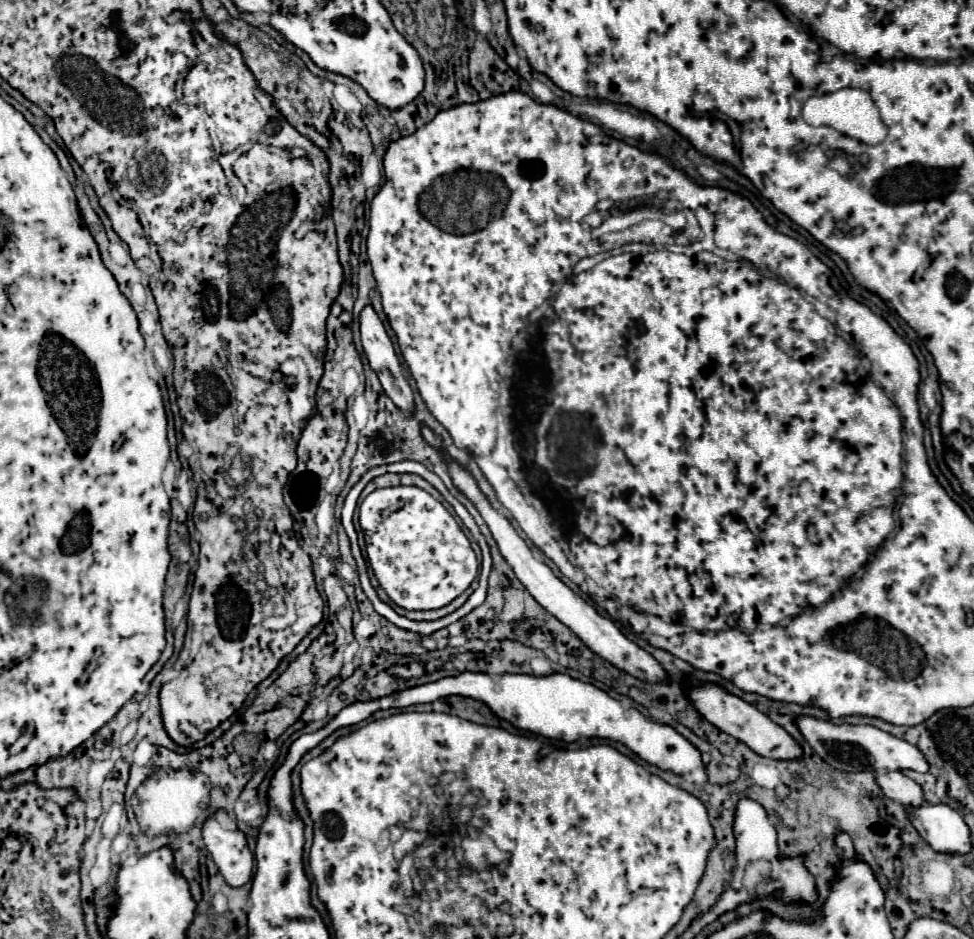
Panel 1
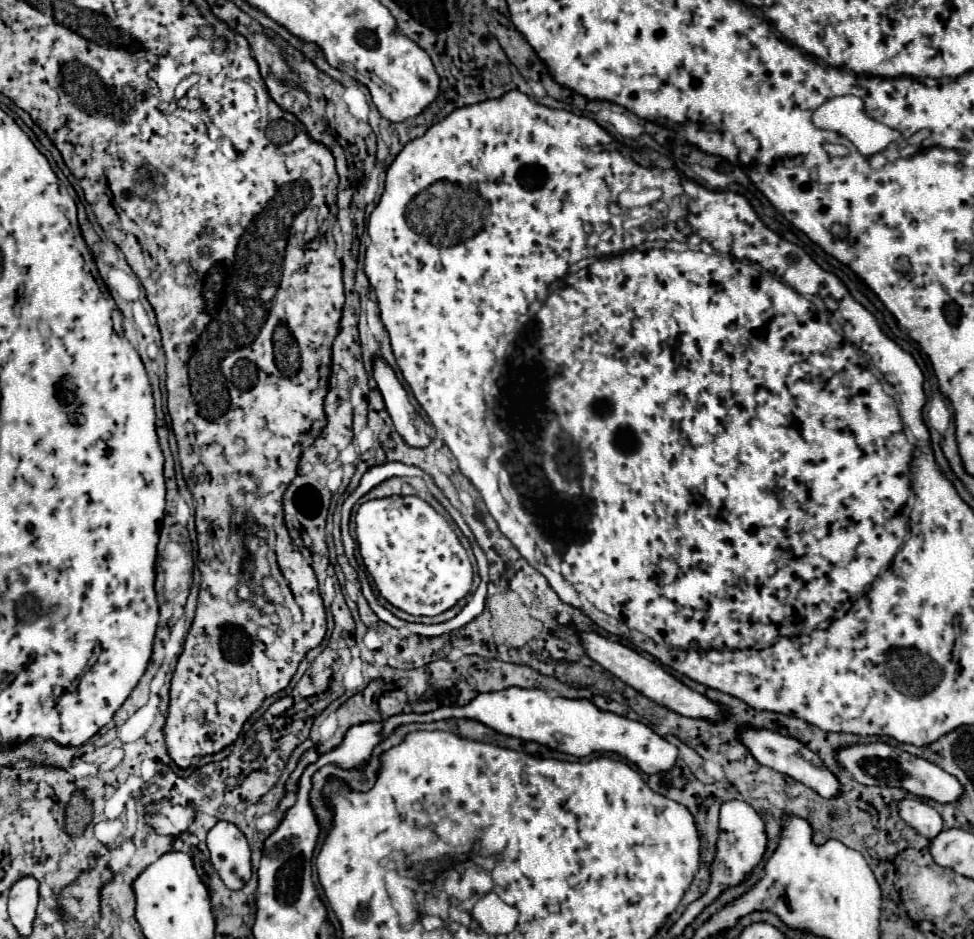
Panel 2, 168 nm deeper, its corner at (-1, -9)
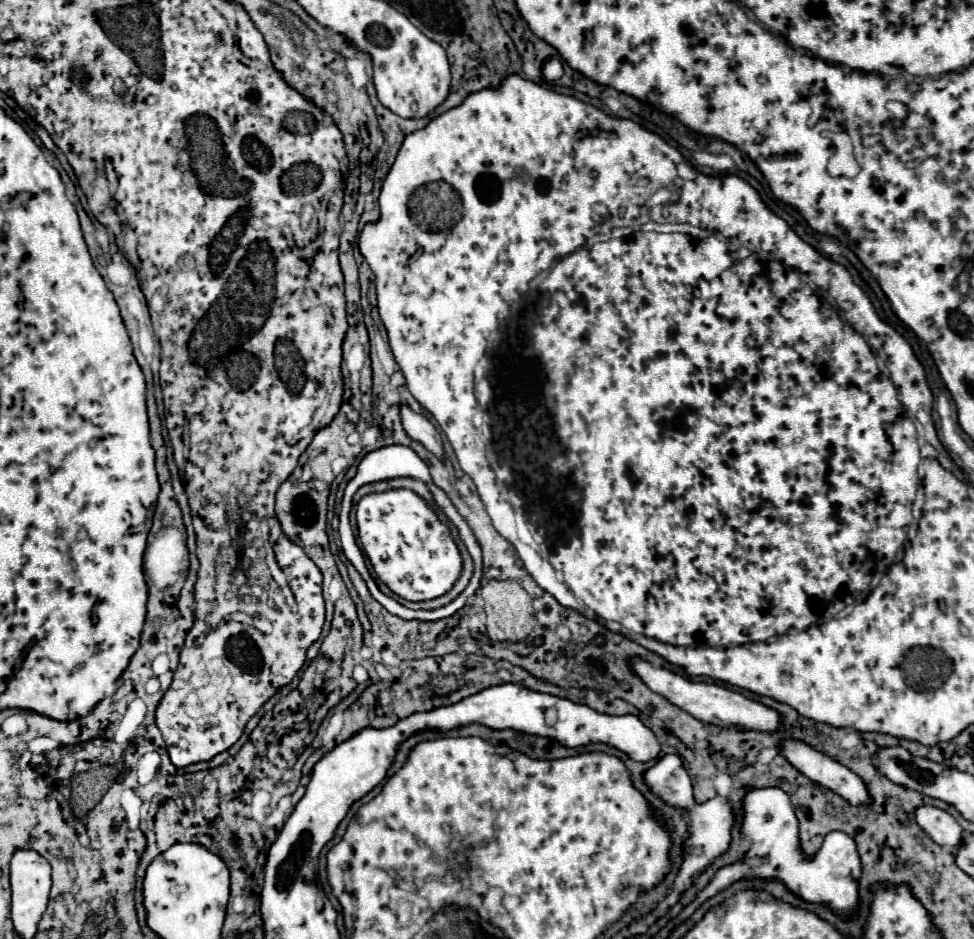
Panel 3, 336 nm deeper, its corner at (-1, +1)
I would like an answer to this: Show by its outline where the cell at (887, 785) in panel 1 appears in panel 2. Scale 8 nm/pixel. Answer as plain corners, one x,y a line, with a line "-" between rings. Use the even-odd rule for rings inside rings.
915,798
915,800
901,800
899,802
899,814
901,818
913,826
919,834
923,834
925,838
935,838
943,828
943,818
939,816
939,812
935,808
931,808
927,802

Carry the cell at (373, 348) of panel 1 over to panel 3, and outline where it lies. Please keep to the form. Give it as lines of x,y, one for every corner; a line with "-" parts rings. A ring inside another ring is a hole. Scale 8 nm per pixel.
401,404
401,424
409,438
415,442
421,442
429,452
435,456
443,456
443,444
441,444
441,434
435,430
435,426
423,416
411,410
407,404

